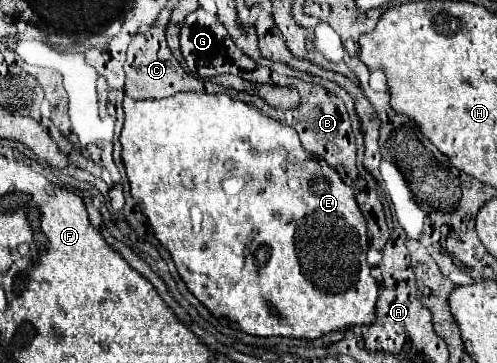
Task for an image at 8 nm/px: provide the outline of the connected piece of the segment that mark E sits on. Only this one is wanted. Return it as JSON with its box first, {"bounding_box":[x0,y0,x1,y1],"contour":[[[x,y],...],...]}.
{"bounding_box":[120,92,378,340],"contour":[[[184,92],[158,100],[124,98],[124,128],[120,142],[132,198],[148,218],[158,242],[170,252],[186,288],[210,310],[214,318],[226,318],[234,328],[252,336],[288,336],[302,340],[316,340],[328,332],[344,330],[350,326],[374,324],[378,284],[370,274],[370,266],[366,264],[368,230],[366,220],[354,200],[354,190],[344,186],[334,168],[326,166],[302,148],[294,128],[278,124],[276,120],[260,114],[254,106],[242,104],[228,94]]]}

